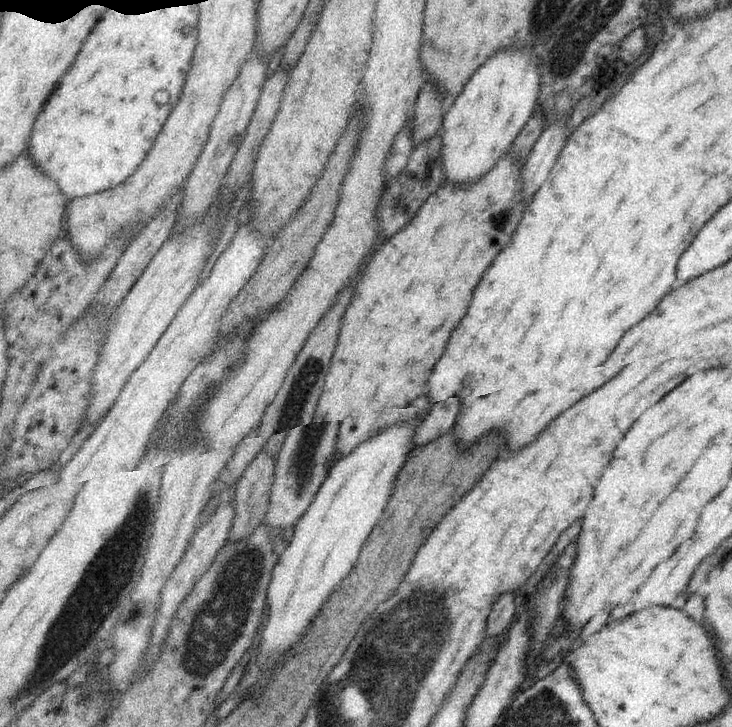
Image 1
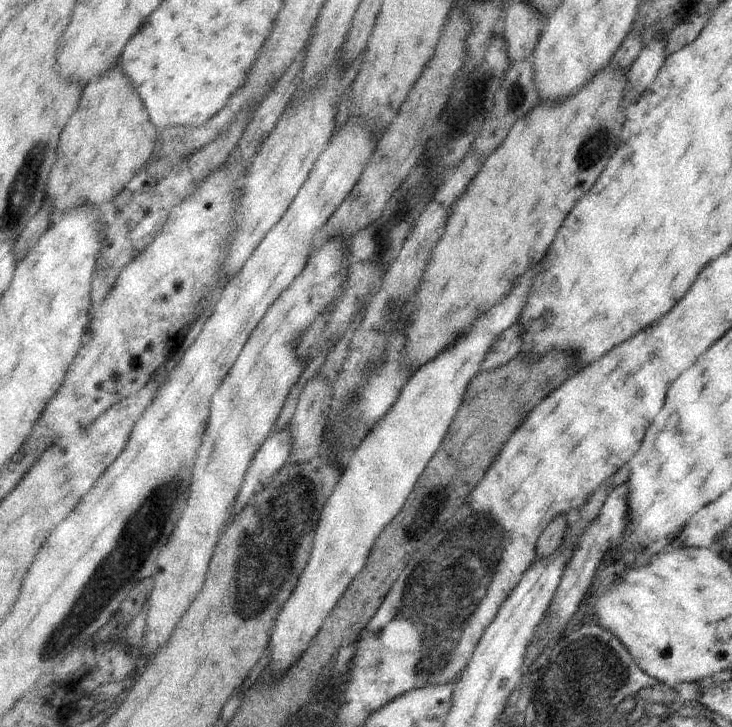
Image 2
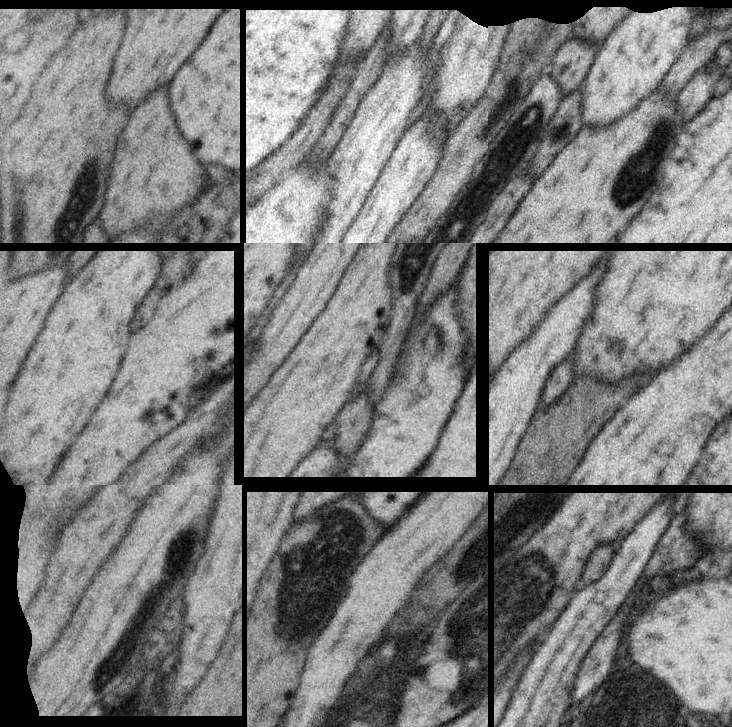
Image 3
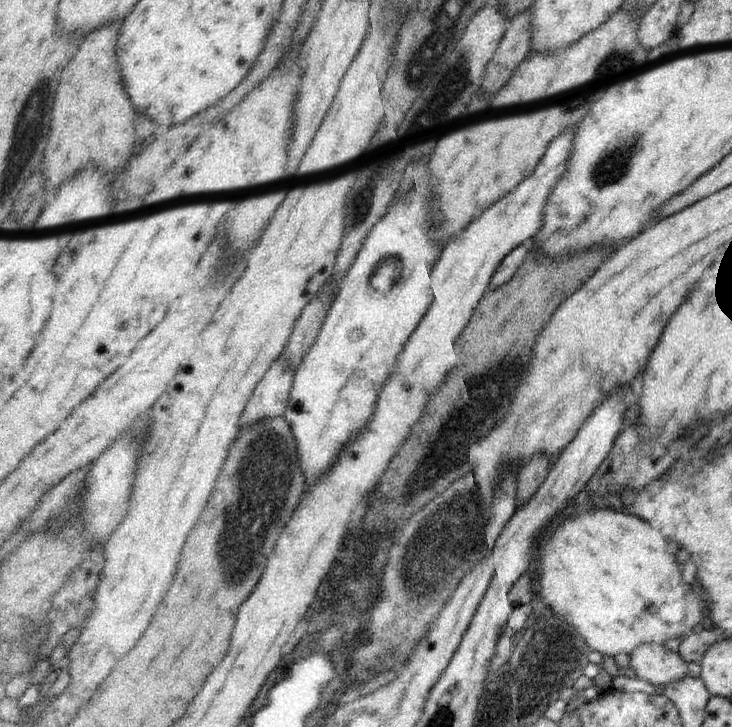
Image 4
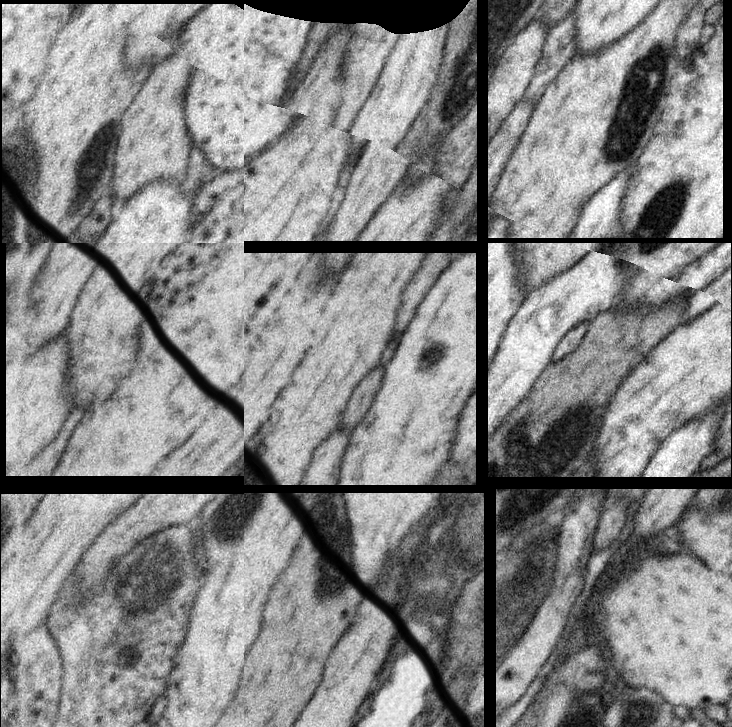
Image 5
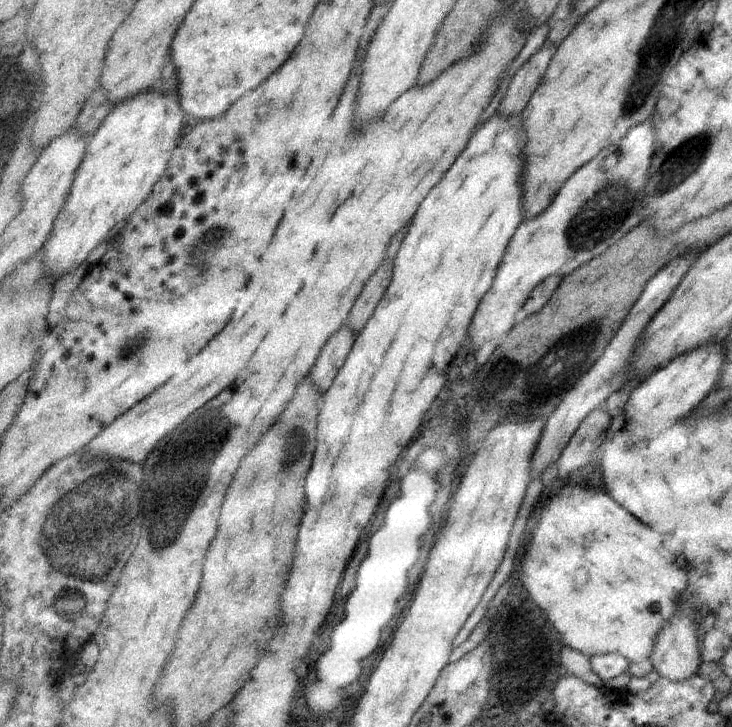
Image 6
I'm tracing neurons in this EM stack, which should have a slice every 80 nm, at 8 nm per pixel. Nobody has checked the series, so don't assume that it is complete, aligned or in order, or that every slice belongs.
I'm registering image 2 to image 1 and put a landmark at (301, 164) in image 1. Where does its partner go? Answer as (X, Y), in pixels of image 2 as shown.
(385, 100)

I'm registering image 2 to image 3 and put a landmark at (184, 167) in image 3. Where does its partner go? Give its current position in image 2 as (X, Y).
(142, 123)

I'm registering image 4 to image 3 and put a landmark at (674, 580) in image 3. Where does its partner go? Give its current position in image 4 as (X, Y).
(599, 521)

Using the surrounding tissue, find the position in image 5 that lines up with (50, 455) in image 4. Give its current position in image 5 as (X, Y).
(133, 525)

